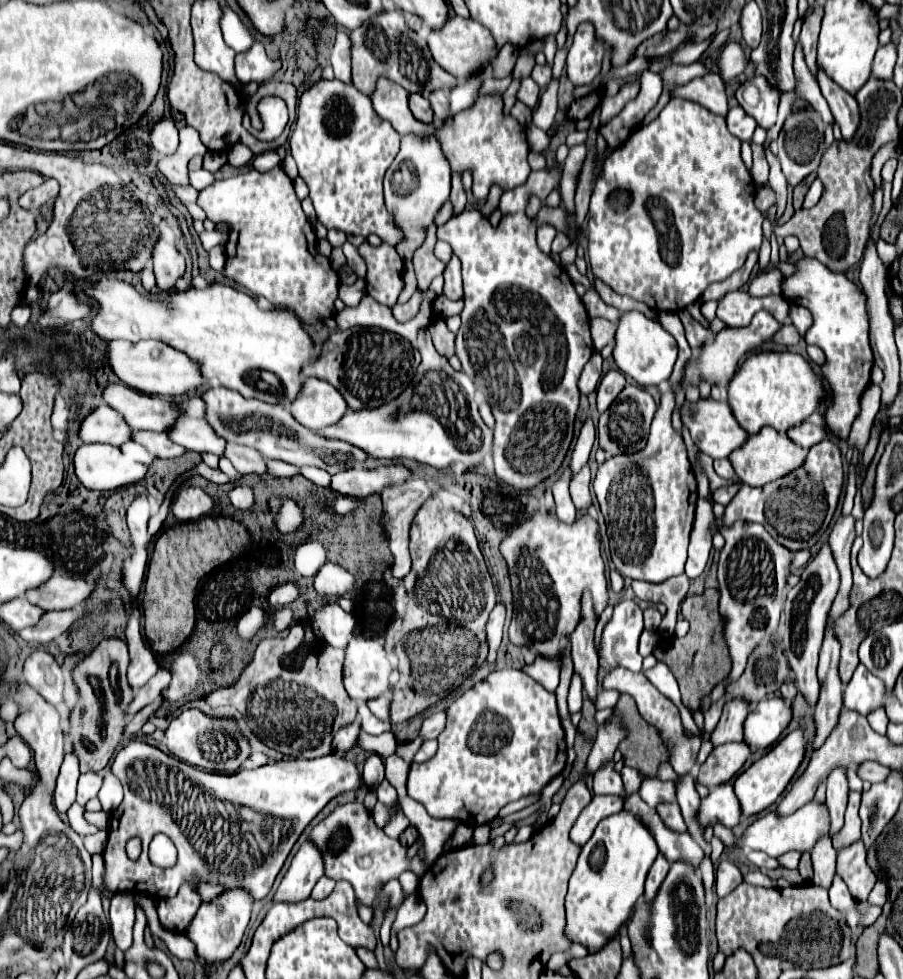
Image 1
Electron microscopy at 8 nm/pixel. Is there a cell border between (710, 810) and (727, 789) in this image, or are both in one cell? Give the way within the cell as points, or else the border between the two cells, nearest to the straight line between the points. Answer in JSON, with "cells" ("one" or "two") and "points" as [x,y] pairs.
{"cells":"one","points":[[715,797]]}

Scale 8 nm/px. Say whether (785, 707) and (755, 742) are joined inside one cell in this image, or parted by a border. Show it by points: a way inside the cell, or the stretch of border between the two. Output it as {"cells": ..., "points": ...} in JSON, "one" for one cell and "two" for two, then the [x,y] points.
{"cells":"one","points":[[773,723]]}

